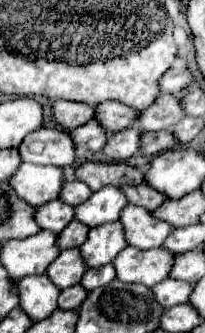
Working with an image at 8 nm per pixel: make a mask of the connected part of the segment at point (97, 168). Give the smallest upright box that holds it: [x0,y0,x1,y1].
[76,162,144,192]

